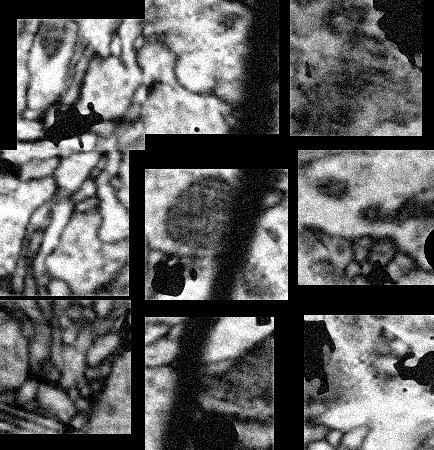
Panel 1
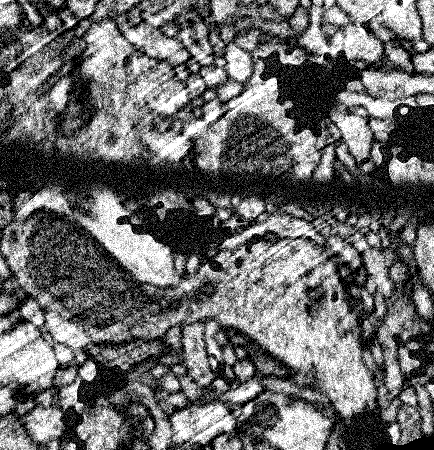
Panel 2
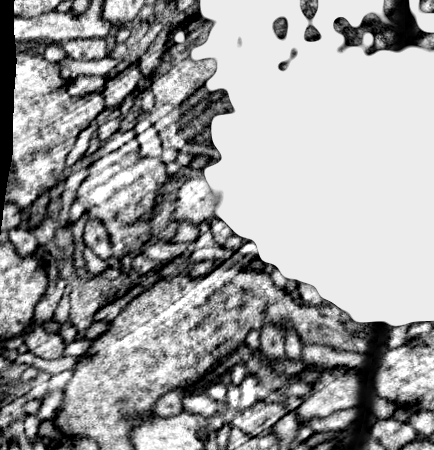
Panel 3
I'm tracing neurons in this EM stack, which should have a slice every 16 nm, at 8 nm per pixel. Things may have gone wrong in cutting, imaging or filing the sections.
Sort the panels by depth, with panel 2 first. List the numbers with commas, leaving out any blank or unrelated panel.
2, 1, 3

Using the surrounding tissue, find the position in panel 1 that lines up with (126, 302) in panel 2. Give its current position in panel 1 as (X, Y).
(248, 377)

